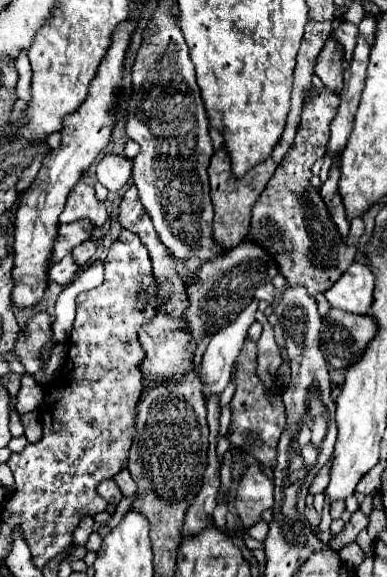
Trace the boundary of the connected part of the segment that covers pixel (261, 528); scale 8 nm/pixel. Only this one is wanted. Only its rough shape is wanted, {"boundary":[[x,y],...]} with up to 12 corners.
{"boundary":[[261,520],[248,530],[252,538],[264,542],[269,530]]}

